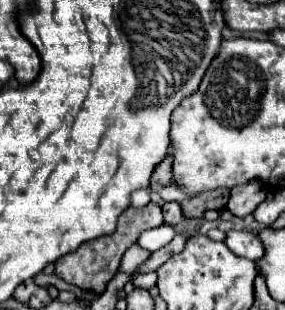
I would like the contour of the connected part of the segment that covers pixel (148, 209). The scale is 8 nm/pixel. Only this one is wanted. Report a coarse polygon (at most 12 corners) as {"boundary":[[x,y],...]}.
{"boundary":[[155,202],[127,208],[109,236],[55,262],[67,284],[103,292],[143,230],[163,222]]}

